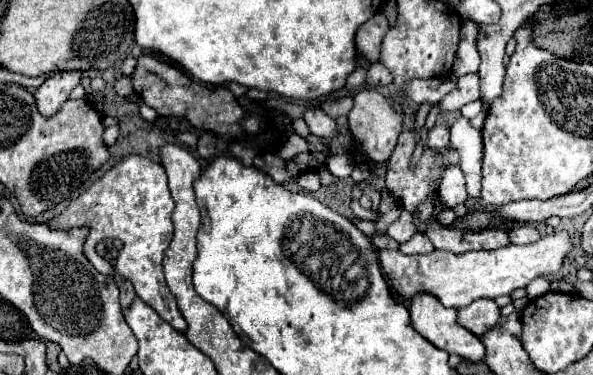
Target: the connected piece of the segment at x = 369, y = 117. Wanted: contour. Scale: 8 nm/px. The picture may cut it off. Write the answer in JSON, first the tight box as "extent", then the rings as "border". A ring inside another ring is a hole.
{"extent":[350,89,404,165],"border":[[[362,89],[360,93],[356,93],[356,101],[350,111],[350,131],[356,145],[354,149],[358,149],[358,153],[364,157],[366,163],[376,165],[388,161],[388,157],[396,147],[396,139],[402,131],[402,123],[404,123],[402,113],[394,111],[390,101],[376,89]]]}

